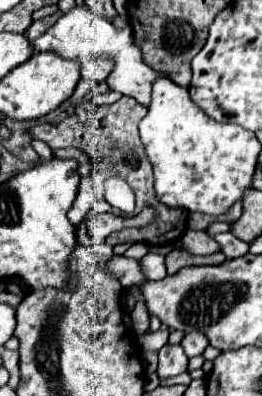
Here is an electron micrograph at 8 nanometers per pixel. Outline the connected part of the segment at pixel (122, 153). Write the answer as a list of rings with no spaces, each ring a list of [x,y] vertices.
[[[122,97],[120,101],[112,103],[112,105],[96,105],[92,101],[80,103],[76,107],[76,113],[66,117],[64,121],[60,121],[58,125],[36,125],[30,133],[48,143],[52,149],[60,149],[60,147],[78,147],[82,151],[86,151],[94,163],[94,173],[92,173],[92,183],[96,189],[96,205],[94,209],[88,213],[86,221],[78,227],[78,243],[86,243],[88,237],[88,219],[98,215],[98,213],[110,213],[114,211],[112,205],[108,205],[108,201],[102,197],[102,181],[110,179],[110,177],[120,177],[124,181],[128,181],[128,185],[134,189],[136,193],[136,213],[142,211],[142,207],[146,203],[152,203],[152,199],[156,197],[154,193],[154,175],[152,175],[152,165],[144,153],[144,145],[140,143],[138,137],[138,123],[140,119],[146,115],[146,107],[136,103],[136,99],[128,99]]]

